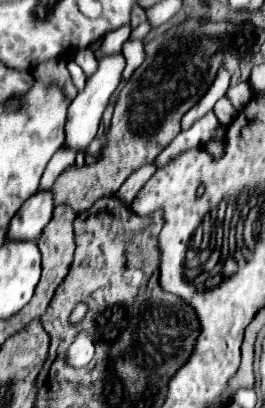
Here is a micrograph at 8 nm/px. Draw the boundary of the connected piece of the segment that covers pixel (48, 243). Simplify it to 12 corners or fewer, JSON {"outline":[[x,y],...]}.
{"outline":[[56,206],[44,228],[42,278],[28,324],[42,316],[74,256],[76,212]]}

